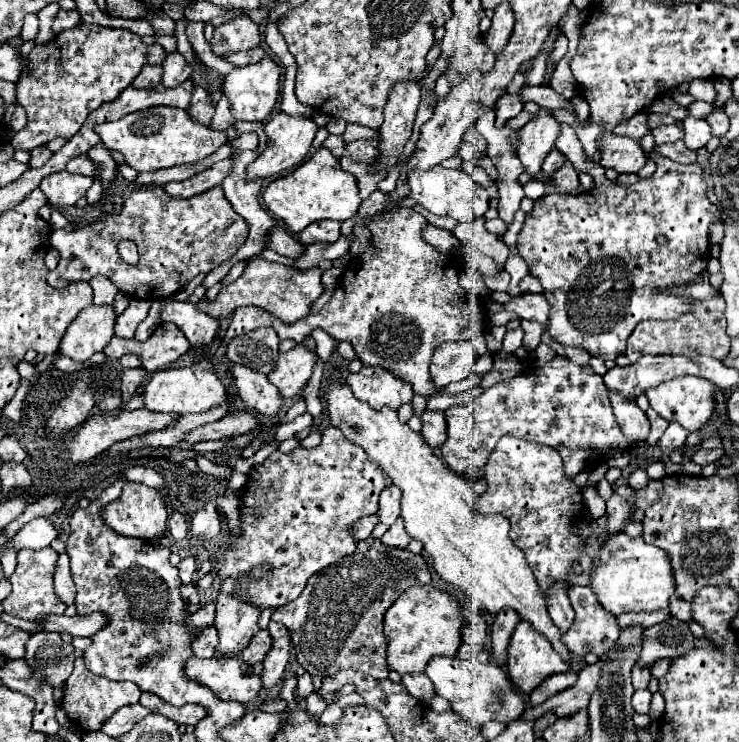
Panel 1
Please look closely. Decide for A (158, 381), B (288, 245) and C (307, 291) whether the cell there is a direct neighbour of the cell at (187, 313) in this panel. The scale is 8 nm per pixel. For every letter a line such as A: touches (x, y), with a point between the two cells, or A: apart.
A: touches (212, 342)
B: apart
C: touches (206, 313)

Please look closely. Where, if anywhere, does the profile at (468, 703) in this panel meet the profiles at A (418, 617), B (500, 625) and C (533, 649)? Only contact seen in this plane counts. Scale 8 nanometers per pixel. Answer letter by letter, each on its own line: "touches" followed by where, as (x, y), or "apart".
A: touches (436, 656)
B: touches (496, 665)
C: touches (513, 683)

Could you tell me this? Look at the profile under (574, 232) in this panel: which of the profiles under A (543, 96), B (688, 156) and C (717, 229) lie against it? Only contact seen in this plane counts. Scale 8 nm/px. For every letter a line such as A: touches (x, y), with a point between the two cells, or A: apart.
A: apart
B: touches (672, 160)
C: touches (708, 233)

